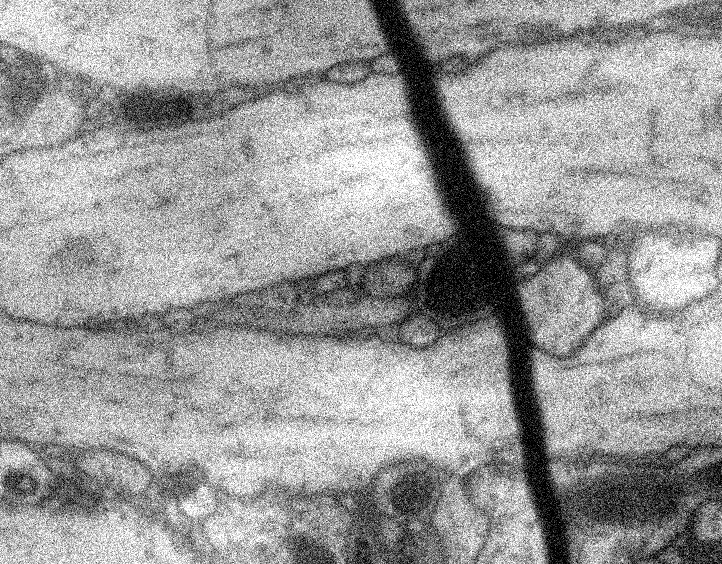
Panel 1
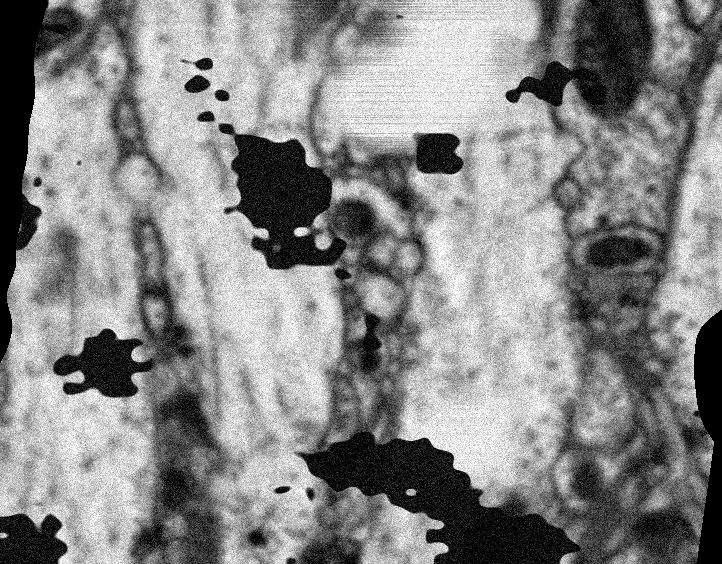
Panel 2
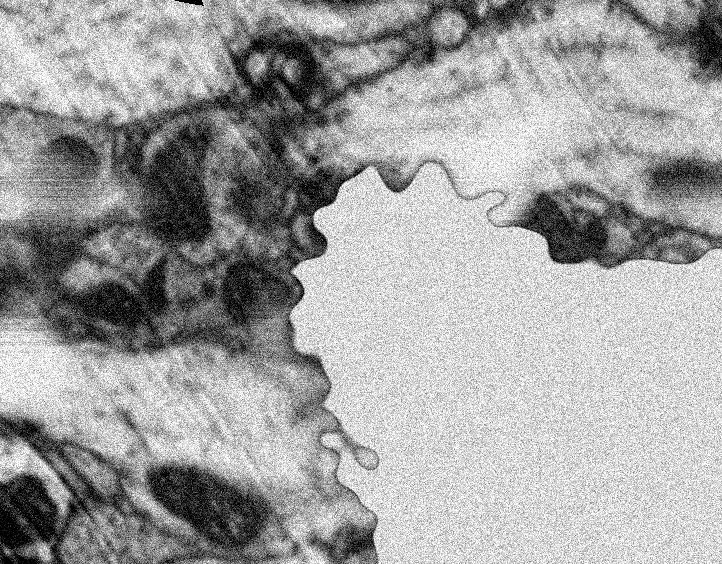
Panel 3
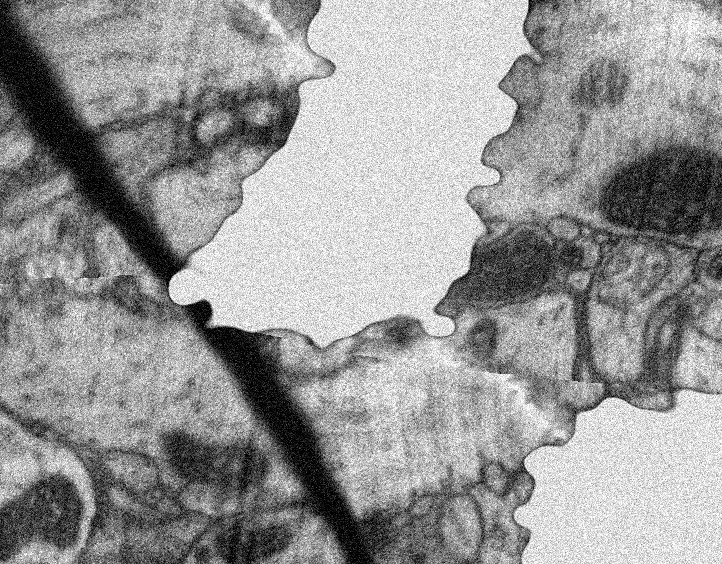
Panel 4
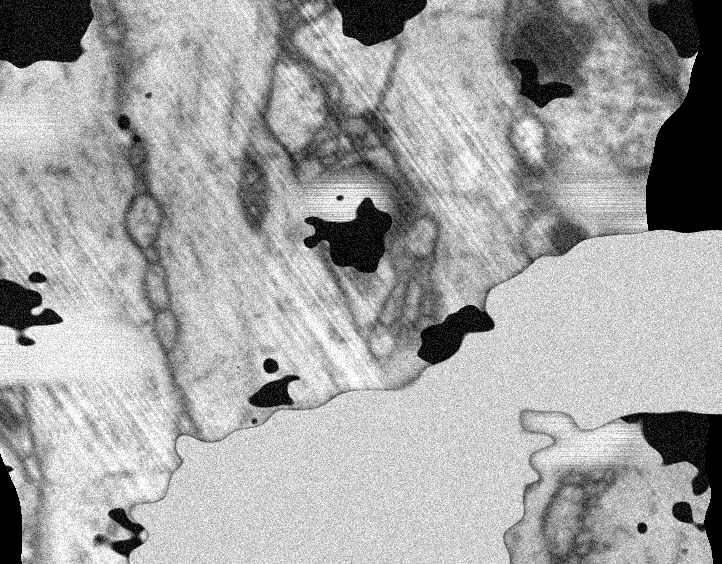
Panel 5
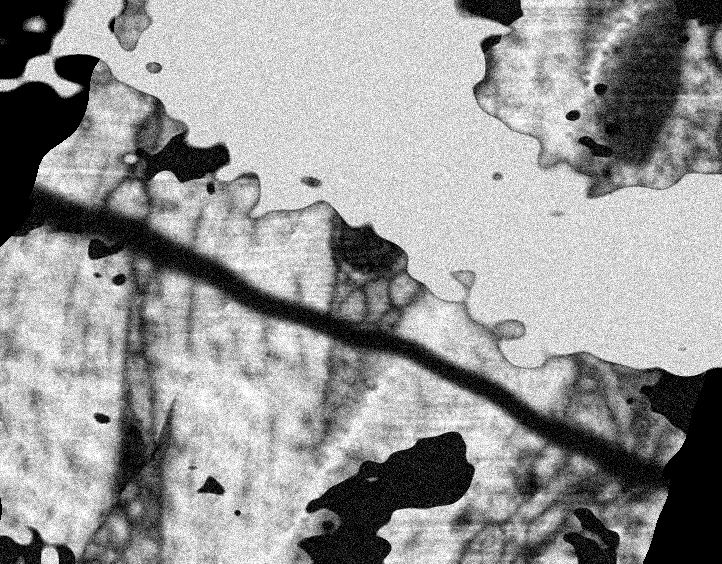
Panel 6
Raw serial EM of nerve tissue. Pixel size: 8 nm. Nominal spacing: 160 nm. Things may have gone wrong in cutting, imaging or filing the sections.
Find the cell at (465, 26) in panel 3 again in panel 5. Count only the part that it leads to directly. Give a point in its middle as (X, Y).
(144, 218)

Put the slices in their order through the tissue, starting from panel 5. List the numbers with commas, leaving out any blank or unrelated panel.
5, 1, 6, 2, 4, 3

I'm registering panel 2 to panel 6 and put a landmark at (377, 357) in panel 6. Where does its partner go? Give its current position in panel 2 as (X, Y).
(388, 385)

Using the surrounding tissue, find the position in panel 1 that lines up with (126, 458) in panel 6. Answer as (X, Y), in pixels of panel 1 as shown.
(159, 105)

